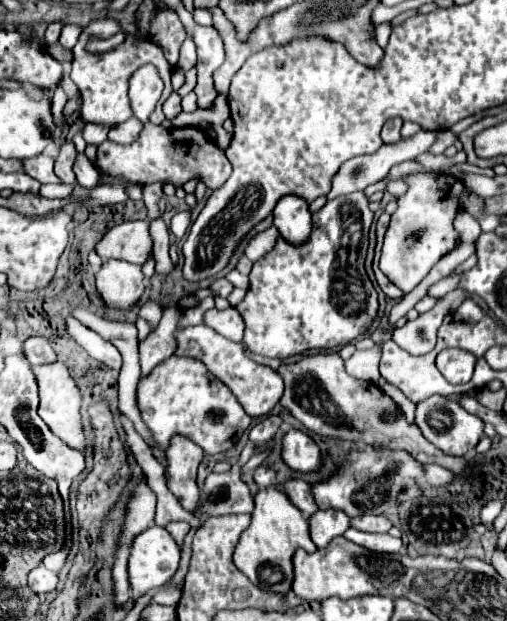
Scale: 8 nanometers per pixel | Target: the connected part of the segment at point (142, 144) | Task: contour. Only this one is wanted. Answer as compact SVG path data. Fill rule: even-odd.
M150 122L144 124L138 140L128 146L120 146L110 140L100 144L98 146L98 166L114 178L124 176L130 182L140 184L140 186L154 184L154 182L170 182L176 188L182 188L188 180L198 180L198 182L206 184L206 188L216 190L232 174L232 166L230 166L224 150L220 150L204 134L204 130L200 130L196 126L168 130L162 126L150 126ZM176 176L180 176L180 180L166 180L166 178L176 178Z

